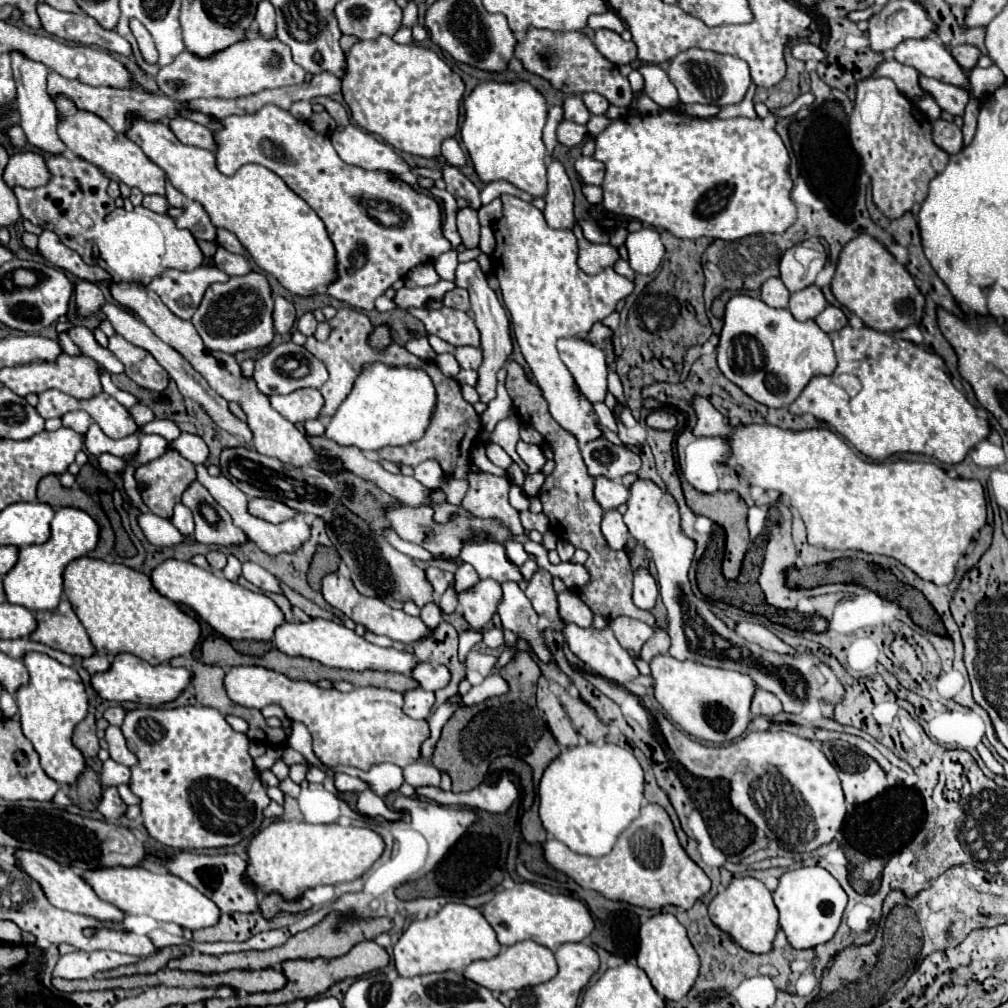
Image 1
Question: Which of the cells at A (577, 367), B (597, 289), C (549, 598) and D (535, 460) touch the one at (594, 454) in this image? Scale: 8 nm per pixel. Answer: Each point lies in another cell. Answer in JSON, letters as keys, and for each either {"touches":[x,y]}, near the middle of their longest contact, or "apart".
{"A":"apart","B":{"touches":[591,440]},"C":"apart","D":"apart"}

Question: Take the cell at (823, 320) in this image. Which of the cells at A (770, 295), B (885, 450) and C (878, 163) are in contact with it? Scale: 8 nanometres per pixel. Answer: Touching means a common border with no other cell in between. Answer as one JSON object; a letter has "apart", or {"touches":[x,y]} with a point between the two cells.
{"A":"apart","B":{"touches":[839,329]},"C":"apart"}

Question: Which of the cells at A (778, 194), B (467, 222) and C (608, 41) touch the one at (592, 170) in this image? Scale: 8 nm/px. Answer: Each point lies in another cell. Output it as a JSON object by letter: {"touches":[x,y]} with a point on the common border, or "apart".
{"A":{"touches":[604,167]},"B":"apart","C":"apart"}

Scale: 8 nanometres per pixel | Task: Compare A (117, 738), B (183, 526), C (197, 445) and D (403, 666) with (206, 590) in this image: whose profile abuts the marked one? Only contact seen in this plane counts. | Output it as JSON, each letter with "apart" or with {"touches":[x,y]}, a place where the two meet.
{"A":"apart","B":"apart","C":"apart","D":{"touches":[275,629]}}

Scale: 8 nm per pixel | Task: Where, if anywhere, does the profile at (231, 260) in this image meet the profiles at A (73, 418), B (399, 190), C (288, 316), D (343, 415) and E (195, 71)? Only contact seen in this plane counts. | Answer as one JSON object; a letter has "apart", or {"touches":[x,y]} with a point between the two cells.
{"A":"apart","B":"apart","C":"apart","D":"apart","E":"apart"}

